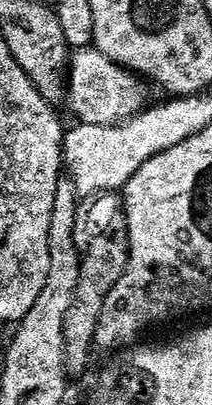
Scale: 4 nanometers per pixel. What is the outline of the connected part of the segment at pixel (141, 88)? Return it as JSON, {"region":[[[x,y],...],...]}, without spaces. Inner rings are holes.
{"region":[[[96,47],[78,49],[72,54],[67,70],[67,106],[82,125],[120,125],[130,121],[150,104],[148,88],[136,73],[107,59]]]}

